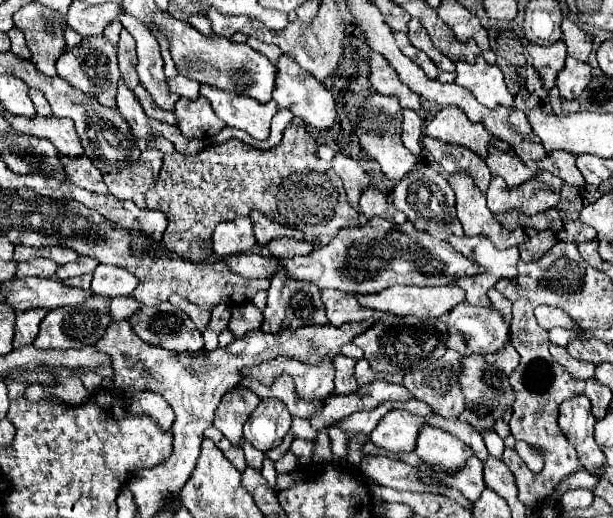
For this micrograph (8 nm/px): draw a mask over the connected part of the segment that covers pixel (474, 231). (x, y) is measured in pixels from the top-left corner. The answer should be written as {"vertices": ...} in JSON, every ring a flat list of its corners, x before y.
{"vertices":[[455,172,447,180,457,196,457,216,463,224,465,236,483,234,491,238,491,242,499,250,519,246,527,240,523,228,519,228,517,232,509,232,495,220,493,212,485,204,485,194,471,182,471,178,467,178,467,174]]}

